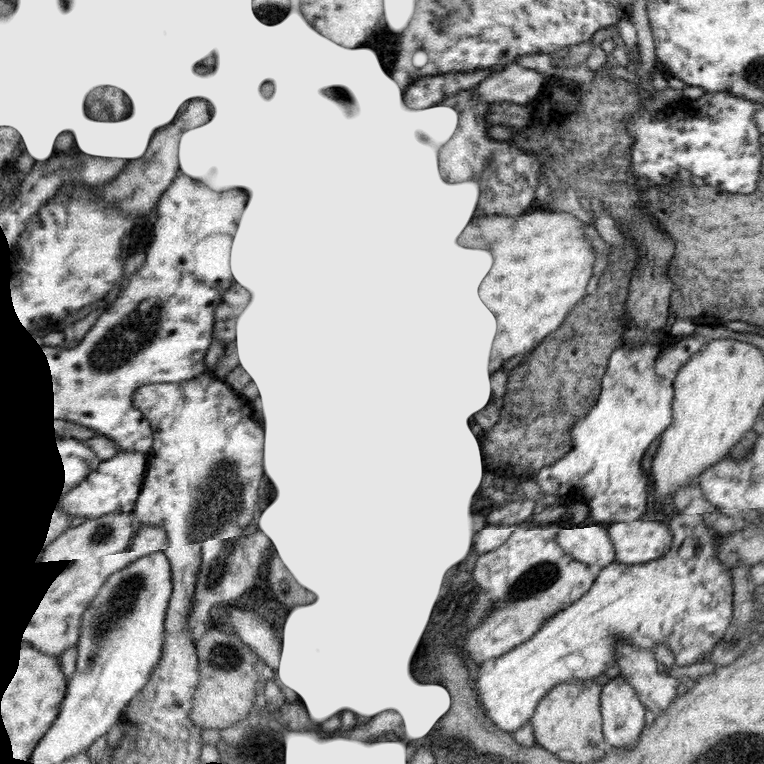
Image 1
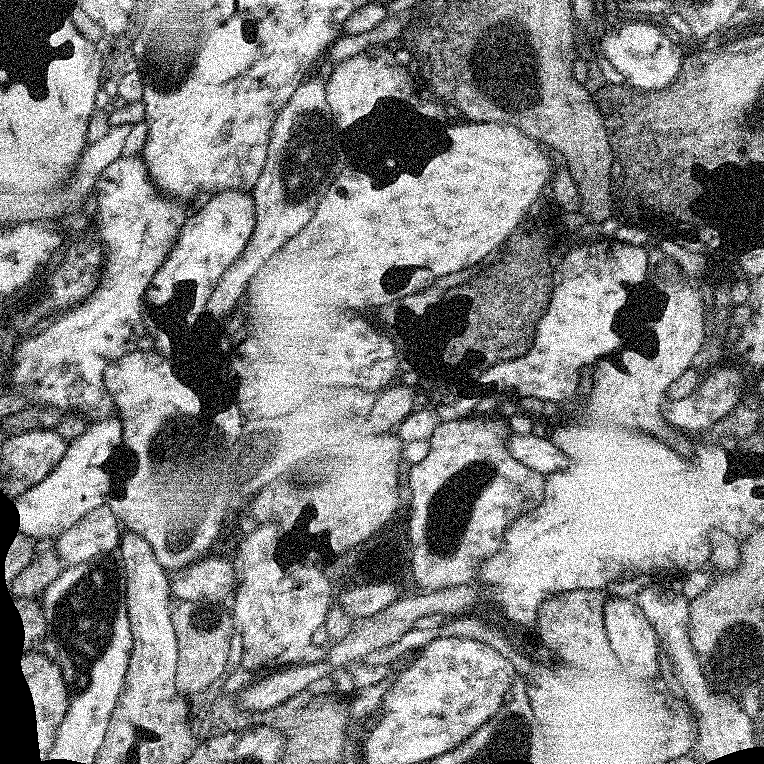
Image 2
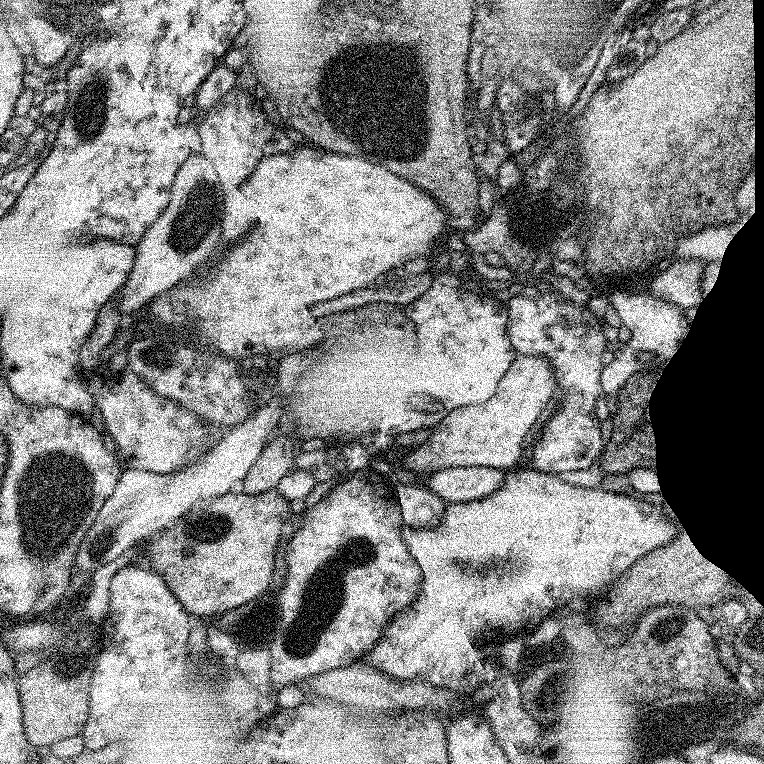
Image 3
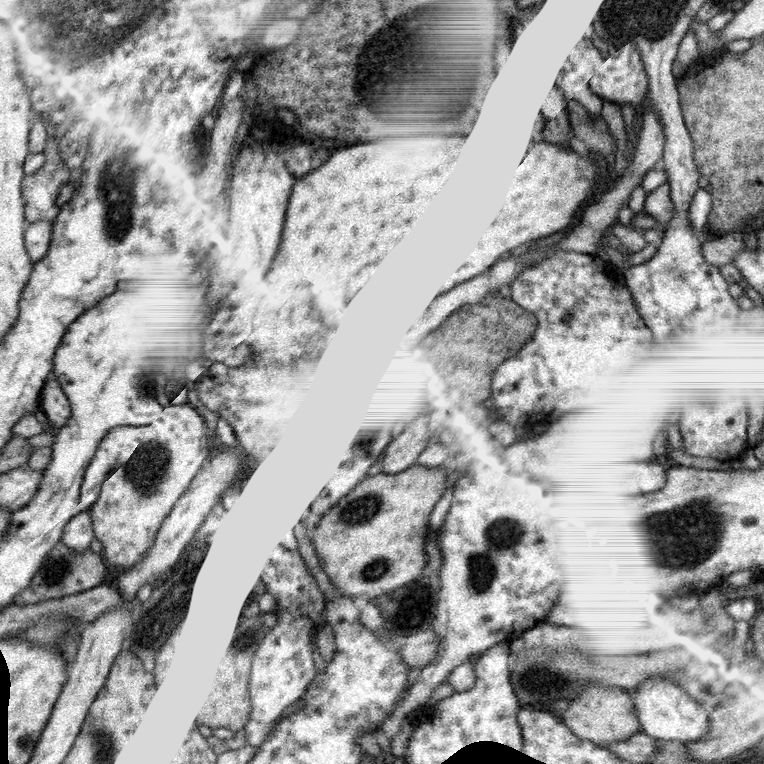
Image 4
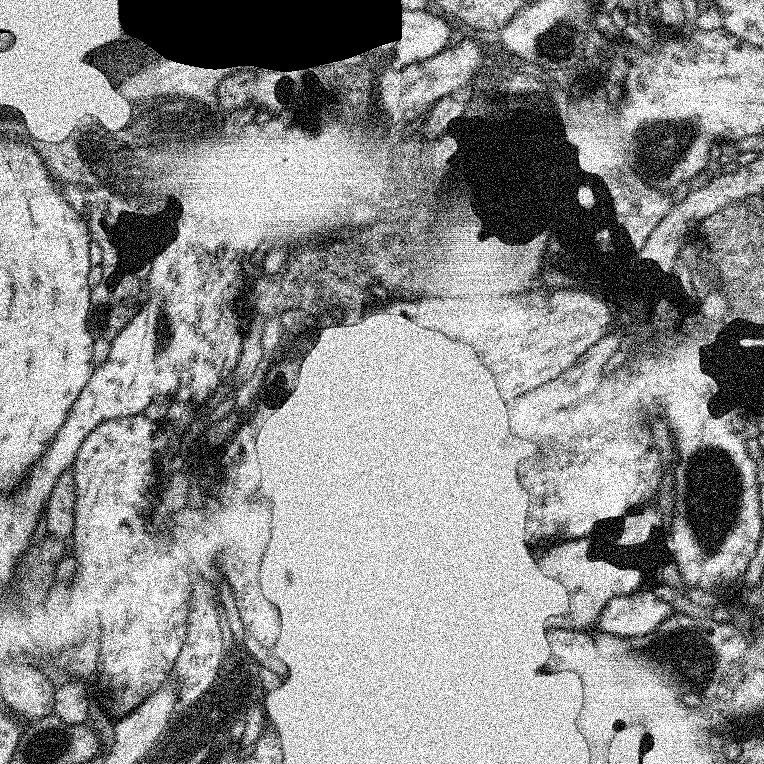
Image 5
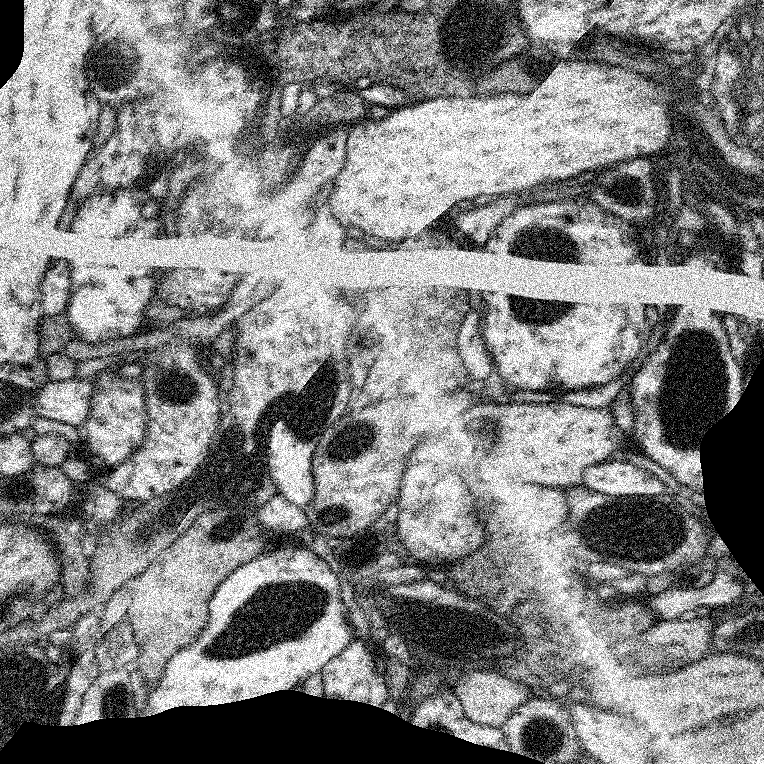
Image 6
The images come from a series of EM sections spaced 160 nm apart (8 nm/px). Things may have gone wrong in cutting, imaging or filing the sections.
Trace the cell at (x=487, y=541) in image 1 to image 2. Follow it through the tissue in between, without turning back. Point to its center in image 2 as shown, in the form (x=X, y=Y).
(x=418, y=426)

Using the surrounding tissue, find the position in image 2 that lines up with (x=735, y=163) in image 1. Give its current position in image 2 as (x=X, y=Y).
(x=658, y=56)

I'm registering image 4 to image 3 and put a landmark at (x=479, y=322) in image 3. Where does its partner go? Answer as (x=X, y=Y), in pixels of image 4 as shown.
(x=599, y=297)

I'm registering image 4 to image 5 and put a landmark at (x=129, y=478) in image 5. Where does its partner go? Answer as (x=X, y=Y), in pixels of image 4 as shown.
(x=111, y=356)

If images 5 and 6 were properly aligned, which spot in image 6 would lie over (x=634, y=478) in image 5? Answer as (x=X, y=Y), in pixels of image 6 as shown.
(x=616, y=355)

